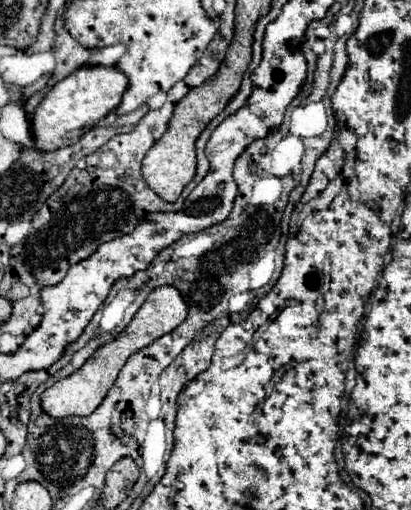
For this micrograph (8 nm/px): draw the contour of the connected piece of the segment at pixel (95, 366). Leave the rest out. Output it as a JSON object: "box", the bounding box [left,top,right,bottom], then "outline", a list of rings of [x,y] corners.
{"box":[42,286,188,418],"outline":[[[160,286],[154,292],[150,292],[150,296],[146,298],[144,306],[136,312],[136,316],[132,318],[132,322],[126,326],[126,330],[110,344],[104,344],[78,372],[74,372],[72,376],[56,382],[52,388],[48,388],[42,394],[42,408],[46,414],[50,414],[52,418],[64,418],[64,416],[90,416],[106,398],[106,394],[110,392],[110,388],[114,386],[122,366],[126,364],[126,360],[150,346],[154,340],[158,340],[164,334],[170,334],[172,330],[178,328],[178,324],[182,324],[182,320],[186,320],[188,316],[188,308],[186,302],[182,300],[180,292],[174,286]]]}

